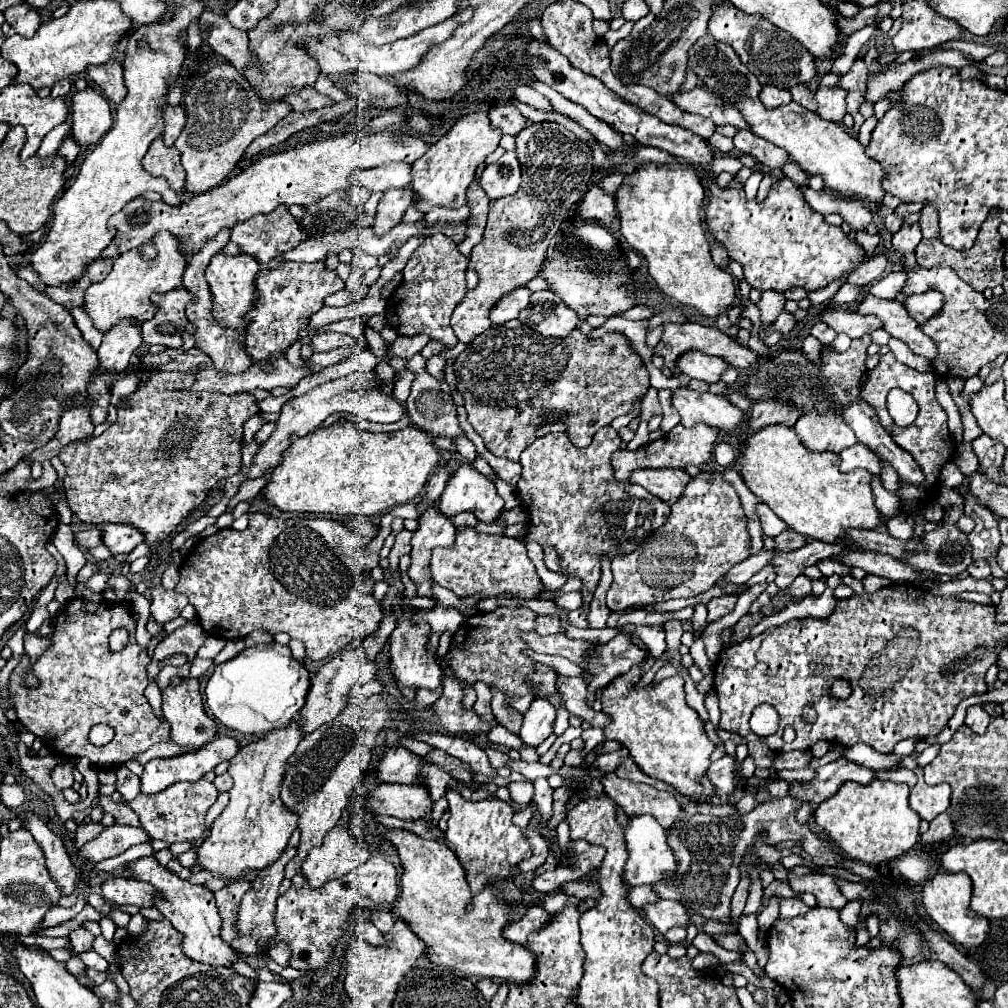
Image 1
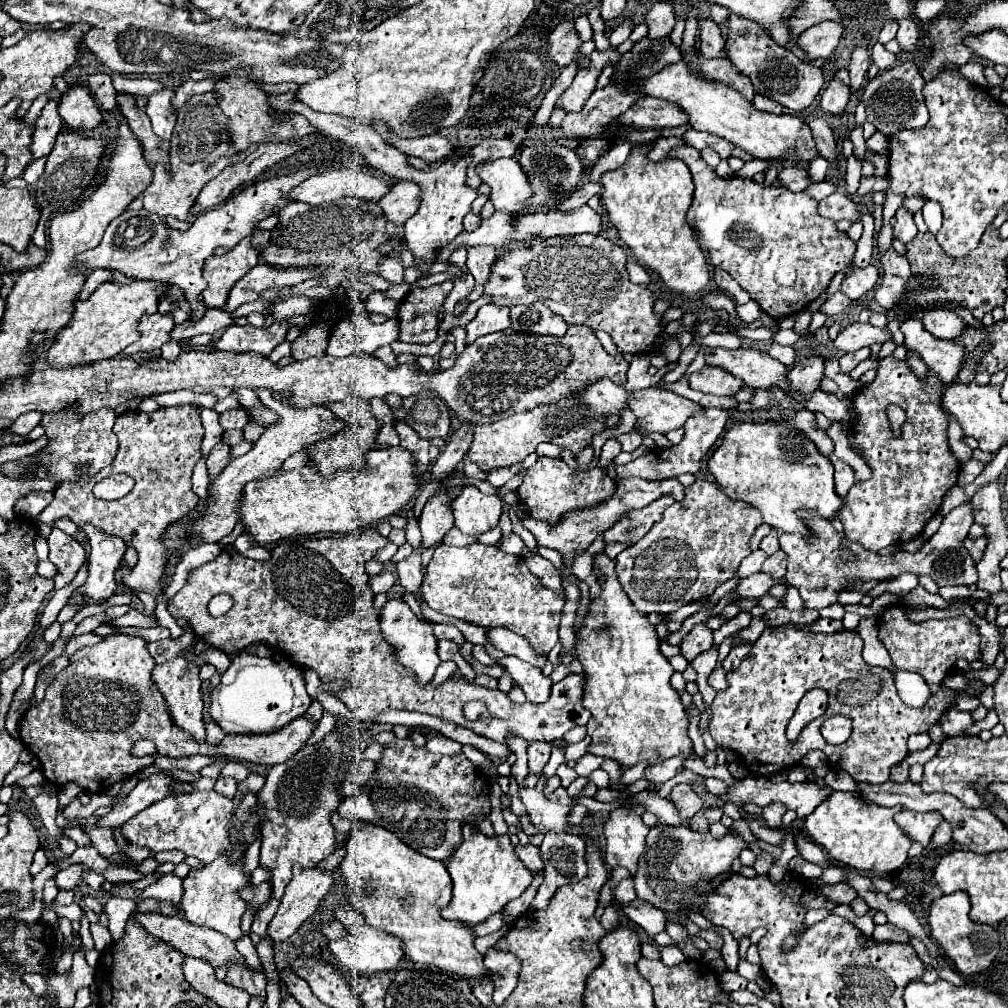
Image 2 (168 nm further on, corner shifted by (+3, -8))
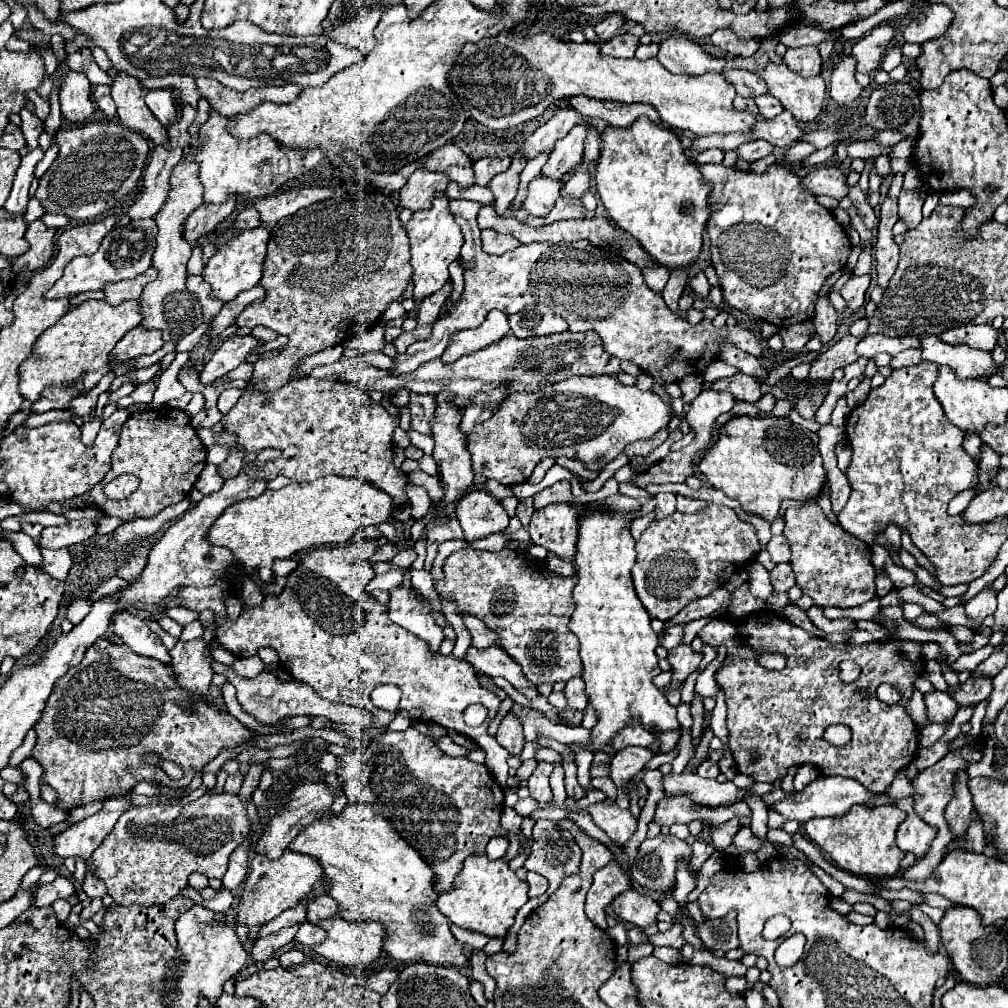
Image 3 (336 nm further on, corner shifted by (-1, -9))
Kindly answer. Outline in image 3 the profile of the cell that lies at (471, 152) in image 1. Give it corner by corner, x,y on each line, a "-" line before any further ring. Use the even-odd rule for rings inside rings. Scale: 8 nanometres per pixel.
440,195
434,199
432,209
416,211
412,219
406,223
406,233
410,239
410,265
412,265
412,283
414,283
414,301
422,301
424,297
430,297
438,289
444,287
448,281
448,265
460,257
462,247
462,233
460,227
454,223
450,209
448,209
448,197

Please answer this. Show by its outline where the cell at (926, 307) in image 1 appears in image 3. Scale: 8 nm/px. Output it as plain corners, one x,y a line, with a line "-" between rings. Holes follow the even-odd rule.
966,325
944,331
940,339
948,345
968,345
974,349
994,351
994,347
998,345
998,331
992,325

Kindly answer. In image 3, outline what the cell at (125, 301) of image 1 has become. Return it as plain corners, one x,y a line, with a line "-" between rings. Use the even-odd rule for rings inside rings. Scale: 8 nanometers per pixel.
86,301
78,309
68,311
54,327
50,327
46,333
42,333
32,349
30,359
26,359
20,367
20,395
34,403
42,397
44,389
48,385
56,387
68,387
74,385
78,379
82,379
82,391
80,395
86,395
92,391
98,381
104,375
110,353
114,345
134,327
140,325
140,313
138,313
138,301
134,303
122,303
122,305
108,305
106,301

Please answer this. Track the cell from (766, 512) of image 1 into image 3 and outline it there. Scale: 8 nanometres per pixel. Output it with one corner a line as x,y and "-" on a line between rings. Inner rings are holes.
778,535
778,537
772,537
766,545
770,557
774,563
788,563
790,561
790,545
786,541
784,535

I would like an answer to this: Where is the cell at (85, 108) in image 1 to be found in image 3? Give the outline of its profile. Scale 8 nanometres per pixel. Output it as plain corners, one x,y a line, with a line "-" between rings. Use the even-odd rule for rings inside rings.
70,71
60,87
60,105
62,115
68,121
86,121
94,113
94,105
90,99
92,85
88,77
80,71

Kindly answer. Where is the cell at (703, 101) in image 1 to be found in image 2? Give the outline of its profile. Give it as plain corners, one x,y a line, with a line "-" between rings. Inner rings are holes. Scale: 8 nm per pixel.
640,98
626,114
618,118
620,124
632,128
678,128
690,122
690,116
674,102
662,98

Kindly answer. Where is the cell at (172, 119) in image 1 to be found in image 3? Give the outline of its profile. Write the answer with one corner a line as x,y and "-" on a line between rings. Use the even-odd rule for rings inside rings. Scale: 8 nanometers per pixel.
152,89
146,95
146,105
164,127
170,127
172,123
176,123
178,109
176,109
174,97
168,89

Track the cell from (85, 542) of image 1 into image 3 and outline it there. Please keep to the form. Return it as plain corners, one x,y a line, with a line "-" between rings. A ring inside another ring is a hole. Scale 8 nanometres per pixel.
42,549
42,563
40,569
44,573
48,573
50,577
64,581
68,571
72,567
72,555
68,549
62,551
54,551
54,549

